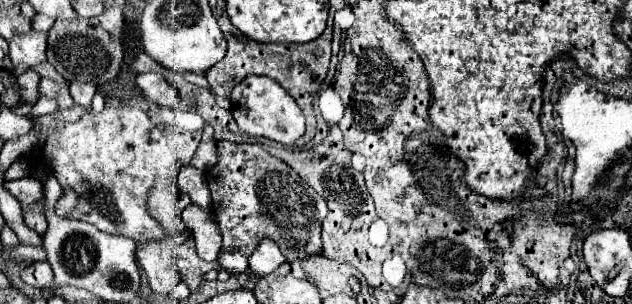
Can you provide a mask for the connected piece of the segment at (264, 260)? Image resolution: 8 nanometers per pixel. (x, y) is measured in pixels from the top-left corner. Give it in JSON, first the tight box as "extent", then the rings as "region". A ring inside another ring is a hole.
{"extent":[249,238,285,276],"region":[[[263,238],[249,258],[249,270],[255,276],[267,276],[275,272],[281,264],[285,264],[285,256],[271,238]]]}

